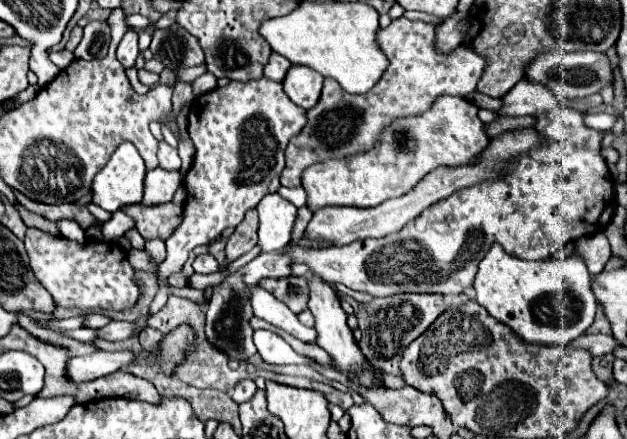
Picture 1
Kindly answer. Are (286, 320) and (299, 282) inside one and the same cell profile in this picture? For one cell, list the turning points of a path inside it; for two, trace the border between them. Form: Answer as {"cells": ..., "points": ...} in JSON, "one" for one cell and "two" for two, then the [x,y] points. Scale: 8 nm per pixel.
{"cells":"two","points":[[259,286],[268,291],[268,293],[271,293],[278,301],[285,303],[297,314]]}

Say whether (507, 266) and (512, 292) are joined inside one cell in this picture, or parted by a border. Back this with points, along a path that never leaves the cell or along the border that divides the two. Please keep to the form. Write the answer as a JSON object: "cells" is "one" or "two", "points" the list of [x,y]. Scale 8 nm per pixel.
{"cells":"one","points":[[504,281]]}

